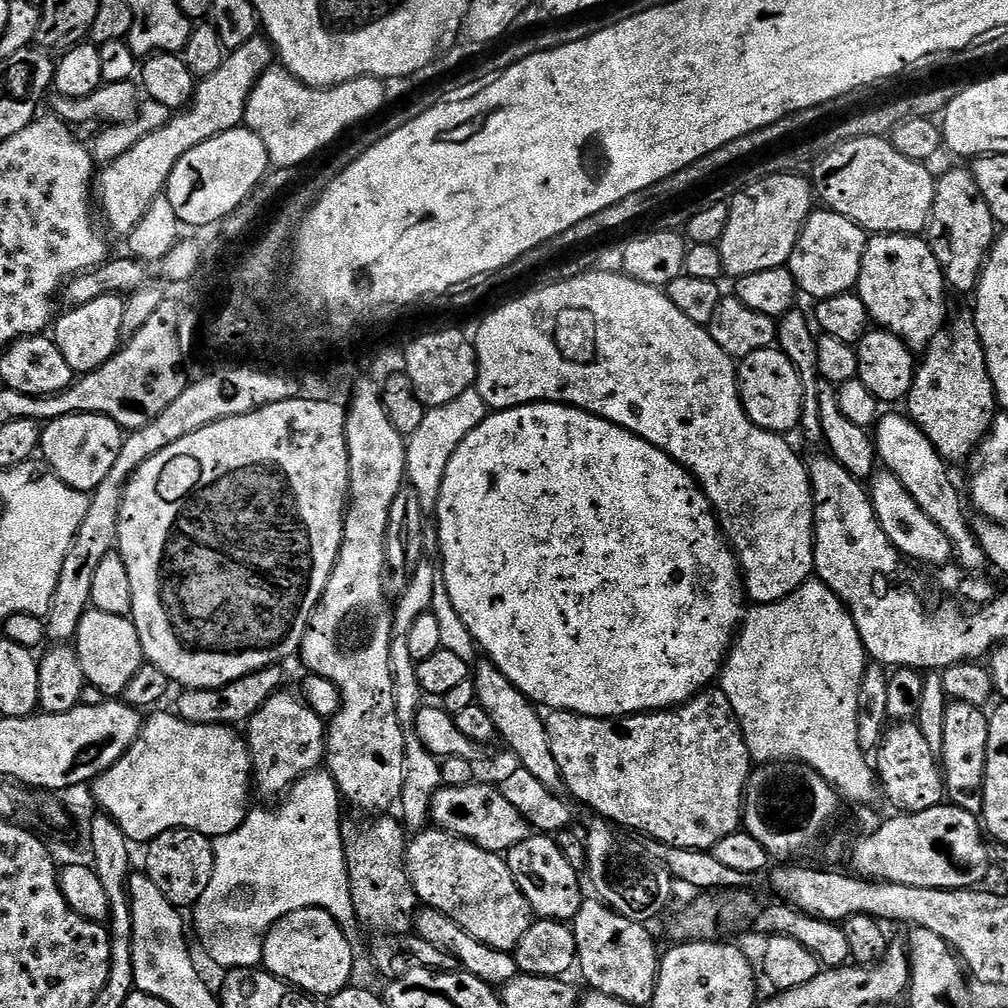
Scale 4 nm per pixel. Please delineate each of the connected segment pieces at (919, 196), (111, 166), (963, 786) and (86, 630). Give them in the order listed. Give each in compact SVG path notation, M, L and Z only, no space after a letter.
M883 136L862 137L857 140L844 141L836 148L823 153L811 169L810 183L825 209L837 212L850 218L858 227L868 234L902 234L914 236L923 233L928 227L928 219L932 216L934 194L937 177L932 176L927 163L906 158L906 154L898 154L891 139Z
M257 34L250 38L250 42L246 42L246 46L231 49L218 70L203 77L195 85L187 110L177 111L166 126L154 130L154 134L140 137L140 141L130 146L126 154L114 158L99 169L98 179L94 184L94 196L98 201L103 223L113 237L116 235L126 238L134 230L134 226L142 222L146 210L150 210L150 206L167 189L170 174L182 154L194 150L194 146L218 134L226 134L226 130L234 130L244 124L250 94L261 74L267 72L273 64L272 43L263 35Z
M951 701L945 710L945 729L942 733L942 771L947 799L956 808L977 814L984 811L984 779L986 750L990 742L990 716L984 708L966 702Z
M89 607L88 612L82 614L74 647L78 662L82 662L85 681L102 690L106 698L123 697L126 686L130 686L130 678L134 678L134 674L138 674L138 670L146 662L138 630L131 619L118 614L106 614L94 607Z

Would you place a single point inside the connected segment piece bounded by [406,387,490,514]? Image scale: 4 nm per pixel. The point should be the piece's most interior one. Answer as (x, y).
(443, 429)

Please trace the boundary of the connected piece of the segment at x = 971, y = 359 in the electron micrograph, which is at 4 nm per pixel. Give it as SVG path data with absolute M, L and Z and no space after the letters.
M971 311L951 317L917 363L916 377L908 392L907 415L930 438L949 465L971 461L998 415L996 391L990 378L984 344Z

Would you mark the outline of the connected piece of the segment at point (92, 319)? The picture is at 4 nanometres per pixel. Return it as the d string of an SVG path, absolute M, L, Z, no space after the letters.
M104 295L94 298L85 305L69 307L64 317L54 324L54 339L58 350L62 350L62 358L71 366L73 373L92 372L115 356L122 347L124 332L124 300L123 295Z

